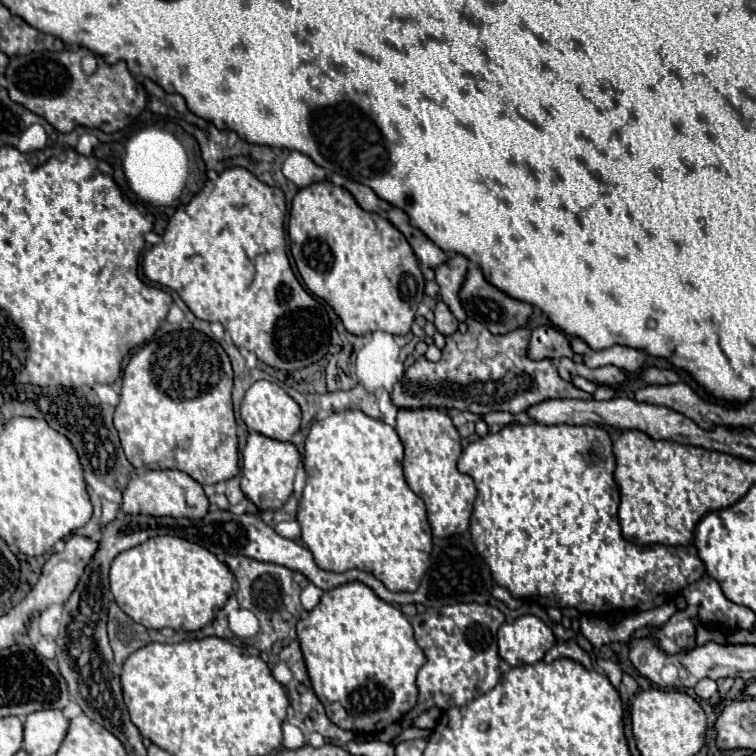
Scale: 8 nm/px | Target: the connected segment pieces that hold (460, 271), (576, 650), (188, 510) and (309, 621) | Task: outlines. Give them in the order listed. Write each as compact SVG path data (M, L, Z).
M454 255L436 269L436 283L440 285L442 299L458 321L466 321L466 311L460 303L460 283L464 283L464 271L468 271L468 259L464 255Z
M568 639L568 641L562 641L562 643L556 643L552 647L552 651L548 651L548 655L545 655L544 661L546 663L552 663L554 659L558 657L572 657L574 661L582 663L586 669L592 669L593 664L589 654L574 641L574 639Z
M178 469L166 471L146 471L134 479L124 489L122 511L132 515L152 515L152 517L188 517L202 519L208 513L208 497L202 491L202 485L196 483L190 475Z
M354 581L326 591L320 603L298 621L298 639L312 689L326 707L328 719L338 727L354 733L374 733L378 723L378 729L384 731L386 725L402 721L402 717L416 705L416 675L426 663L424 651L414 639L414 631L406 615L398 607L382 601L368 585Z

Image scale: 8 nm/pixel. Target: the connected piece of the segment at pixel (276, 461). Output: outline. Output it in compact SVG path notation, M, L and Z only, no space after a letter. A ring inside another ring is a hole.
M252 431L248 435L248 443L242 451L242 461L244 461L244 469L242 469L244 495L250 501L254 501L262 511L280 509L292 495L294 475L296 475L296 469L300 463L300 453L298 453L296 445L288 443L288 441L276 441L276 439L270 439L266 435Z

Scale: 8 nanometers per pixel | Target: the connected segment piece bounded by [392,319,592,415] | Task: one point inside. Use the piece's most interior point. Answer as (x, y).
(480, 372)

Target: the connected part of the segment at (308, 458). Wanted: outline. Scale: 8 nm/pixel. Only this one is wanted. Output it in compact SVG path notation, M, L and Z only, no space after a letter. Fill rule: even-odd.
M362 411L332 413L310 427L304 451L306 487L300 499L298 521L302 527L302 541L312 551L320 569L336 573L362 569L378 577L390 591L418 589L430 563L432 529L424 501L406 485L402 457L404 445L396 429Z

